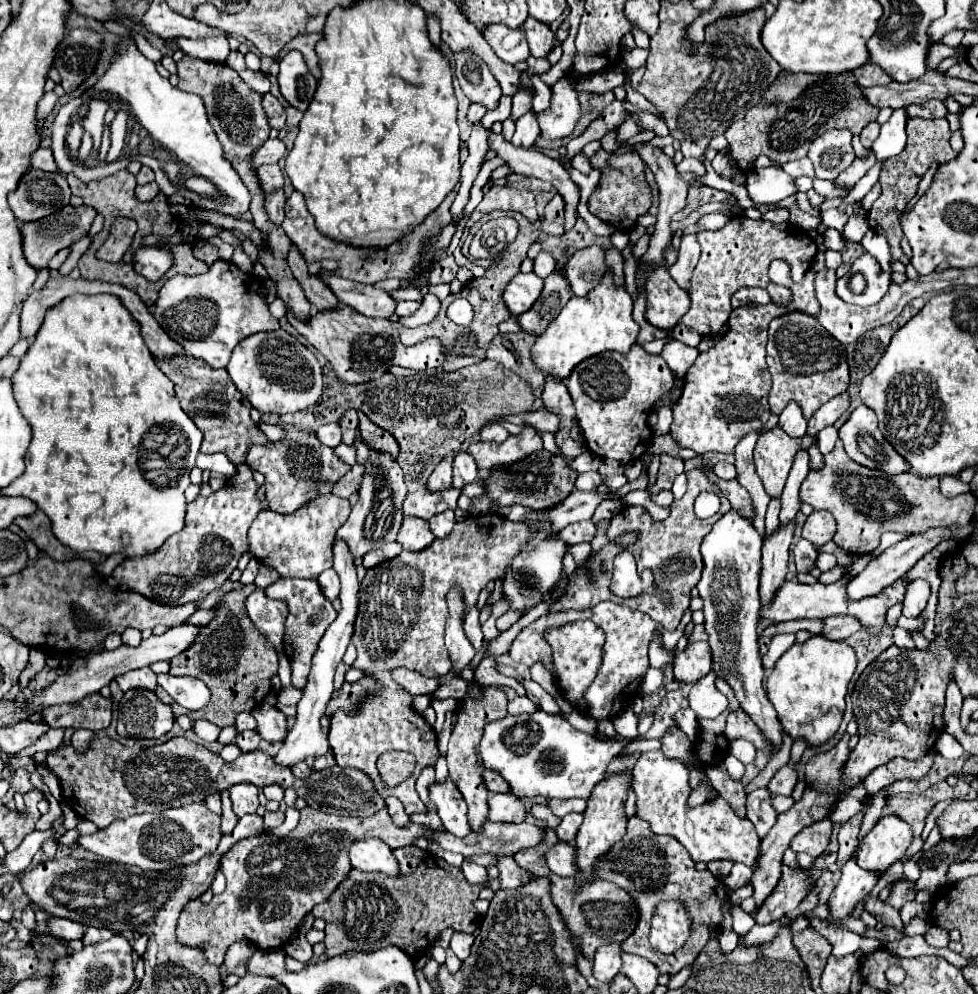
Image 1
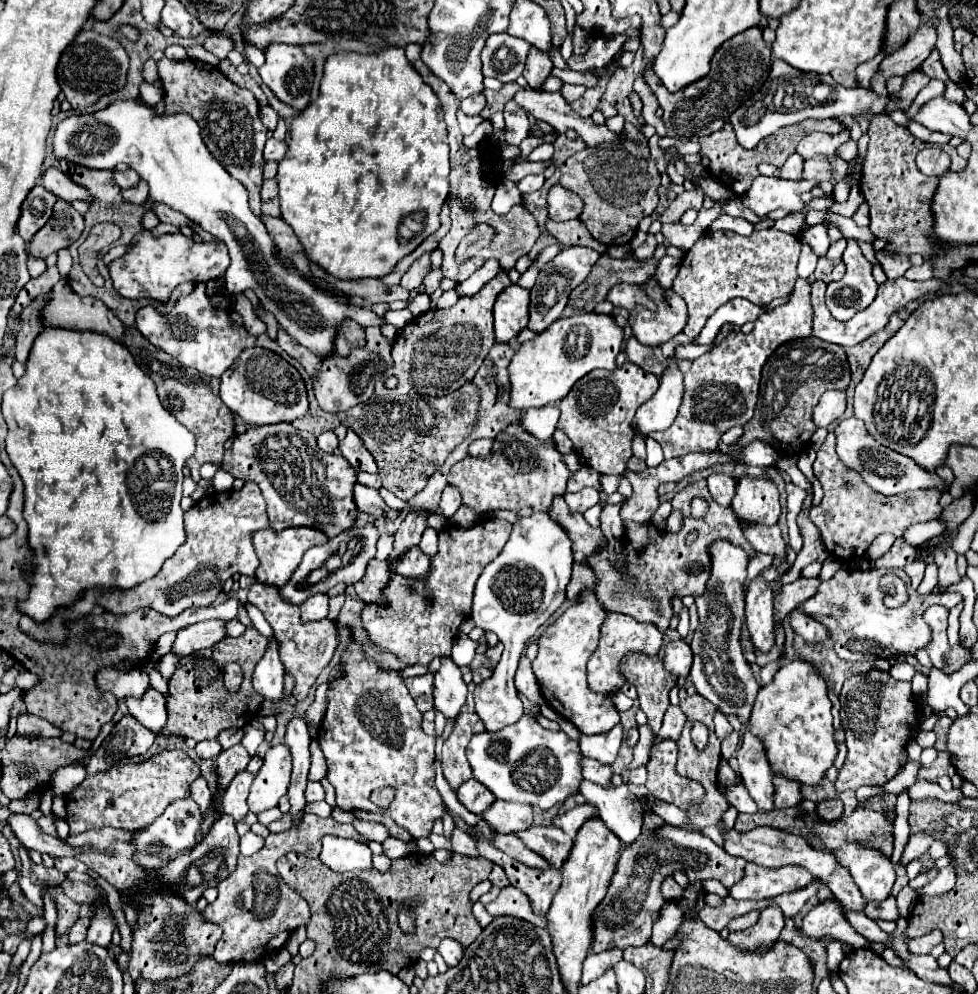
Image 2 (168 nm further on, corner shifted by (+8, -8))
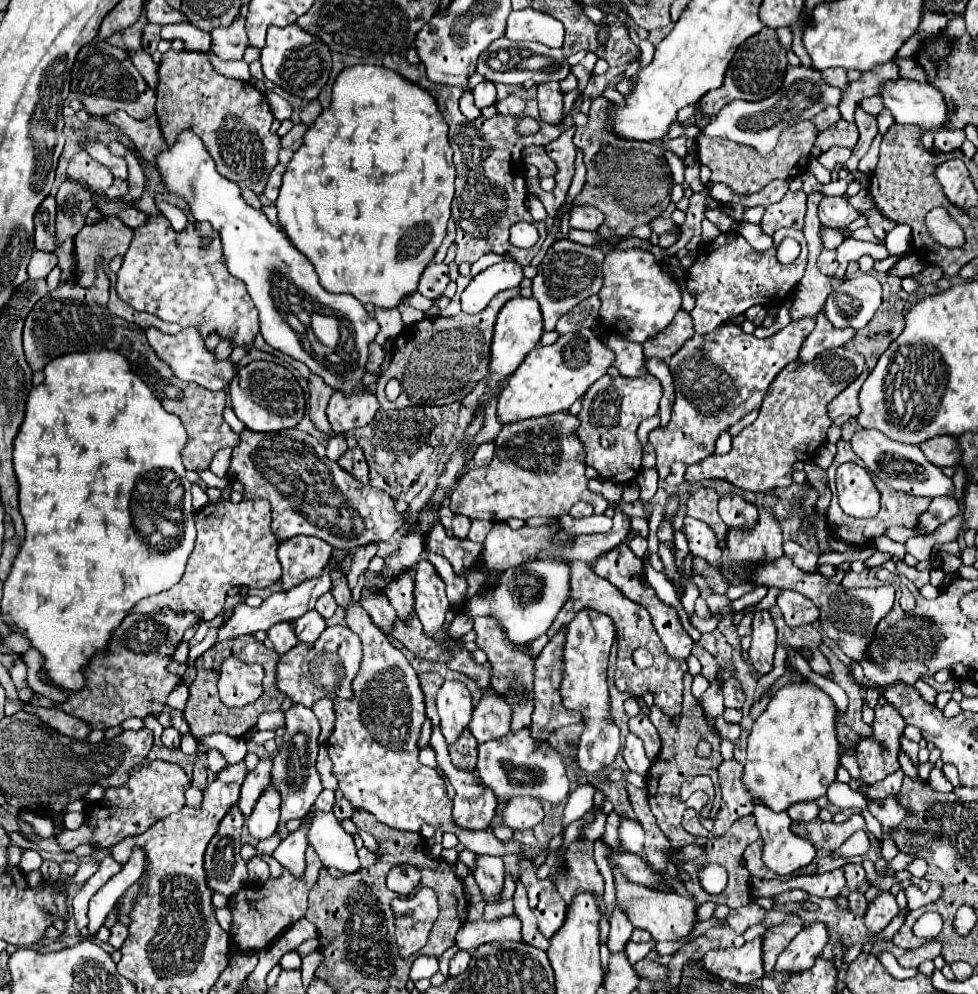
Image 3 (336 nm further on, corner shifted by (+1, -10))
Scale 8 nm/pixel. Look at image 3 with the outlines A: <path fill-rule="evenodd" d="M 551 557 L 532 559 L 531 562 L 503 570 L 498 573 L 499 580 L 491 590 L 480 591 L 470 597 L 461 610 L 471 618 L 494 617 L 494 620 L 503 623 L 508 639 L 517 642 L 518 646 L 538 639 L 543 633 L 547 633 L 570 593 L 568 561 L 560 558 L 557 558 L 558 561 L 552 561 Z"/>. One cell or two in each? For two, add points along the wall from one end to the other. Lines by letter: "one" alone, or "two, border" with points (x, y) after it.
A: one

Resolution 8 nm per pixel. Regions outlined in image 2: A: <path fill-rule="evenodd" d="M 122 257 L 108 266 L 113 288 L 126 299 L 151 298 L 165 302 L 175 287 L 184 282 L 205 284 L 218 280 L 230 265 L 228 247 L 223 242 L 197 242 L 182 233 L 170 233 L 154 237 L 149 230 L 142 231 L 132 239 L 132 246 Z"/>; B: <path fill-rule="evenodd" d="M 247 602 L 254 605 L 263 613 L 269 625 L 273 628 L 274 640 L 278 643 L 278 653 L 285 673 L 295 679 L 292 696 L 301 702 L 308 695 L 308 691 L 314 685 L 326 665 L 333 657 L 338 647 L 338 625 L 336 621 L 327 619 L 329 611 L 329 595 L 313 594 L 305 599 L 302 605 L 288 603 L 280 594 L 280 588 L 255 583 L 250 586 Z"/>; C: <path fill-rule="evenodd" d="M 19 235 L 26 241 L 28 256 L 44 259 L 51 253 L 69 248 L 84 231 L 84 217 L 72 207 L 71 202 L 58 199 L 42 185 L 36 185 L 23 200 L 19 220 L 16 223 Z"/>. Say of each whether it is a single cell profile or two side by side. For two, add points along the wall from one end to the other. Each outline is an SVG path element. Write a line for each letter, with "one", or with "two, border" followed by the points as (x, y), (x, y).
A: one
B: two, border (300, 605), (300, 617), (304, 621), (325, 618)
C: two, border (58, 199), (54, 203), (48, 219), (26, 242)

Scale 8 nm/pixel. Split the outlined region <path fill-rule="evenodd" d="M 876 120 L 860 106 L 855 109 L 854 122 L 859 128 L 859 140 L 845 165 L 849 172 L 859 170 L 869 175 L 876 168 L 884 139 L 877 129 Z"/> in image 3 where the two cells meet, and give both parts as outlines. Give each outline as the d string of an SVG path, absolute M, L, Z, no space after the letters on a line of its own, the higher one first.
M857 106L857 109L855 109L854 122L857 128L859 128L859 140L845 165L849 172L858 170L859 161L866 156L866 152L869 151L868 149L872 145L872 140L879 132L876 120L875 117L863 111L860 106Z
M879 132L876 134L876 137L872 140L872 145L870 146L869 151L866 152L866 156L862 157L858 164L858 170L863 173L871 174L872 171L876 168L880 157L880 146L882 144L882 139L884 136Z

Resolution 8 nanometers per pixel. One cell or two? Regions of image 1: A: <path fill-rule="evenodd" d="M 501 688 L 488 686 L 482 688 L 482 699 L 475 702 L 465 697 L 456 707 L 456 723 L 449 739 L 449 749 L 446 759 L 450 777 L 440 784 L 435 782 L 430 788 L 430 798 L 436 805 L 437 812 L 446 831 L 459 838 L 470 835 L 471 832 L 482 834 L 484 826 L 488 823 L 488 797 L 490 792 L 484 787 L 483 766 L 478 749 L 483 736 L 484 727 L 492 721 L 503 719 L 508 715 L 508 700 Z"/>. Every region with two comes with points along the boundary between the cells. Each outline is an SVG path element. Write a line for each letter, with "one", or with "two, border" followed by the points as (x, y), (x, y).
A: two, border (449, 777), (467, 805), (467, 822), (472, 831)

